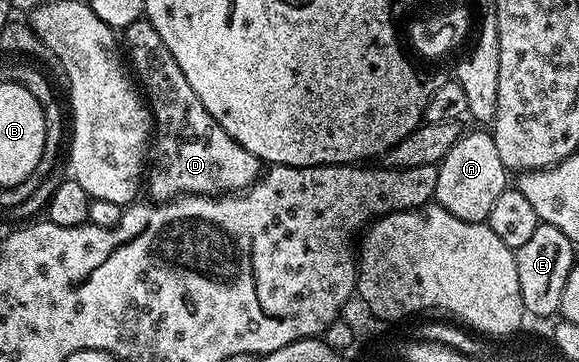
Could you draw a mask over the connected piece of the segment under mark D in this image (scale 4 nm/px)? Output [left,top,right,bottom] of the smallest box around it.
[124,18,260,202]

